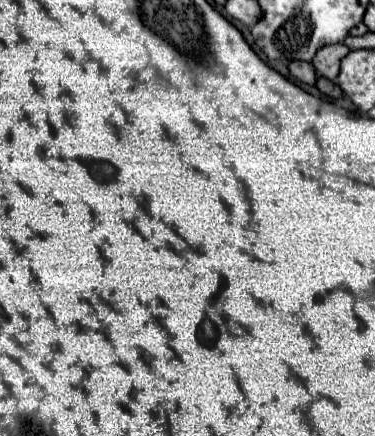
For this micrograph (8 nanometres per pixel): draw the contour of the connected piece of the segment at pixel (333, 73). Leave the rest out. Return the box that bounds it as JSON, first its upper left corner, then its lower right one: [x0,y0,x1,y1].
[313,44,349,80]

